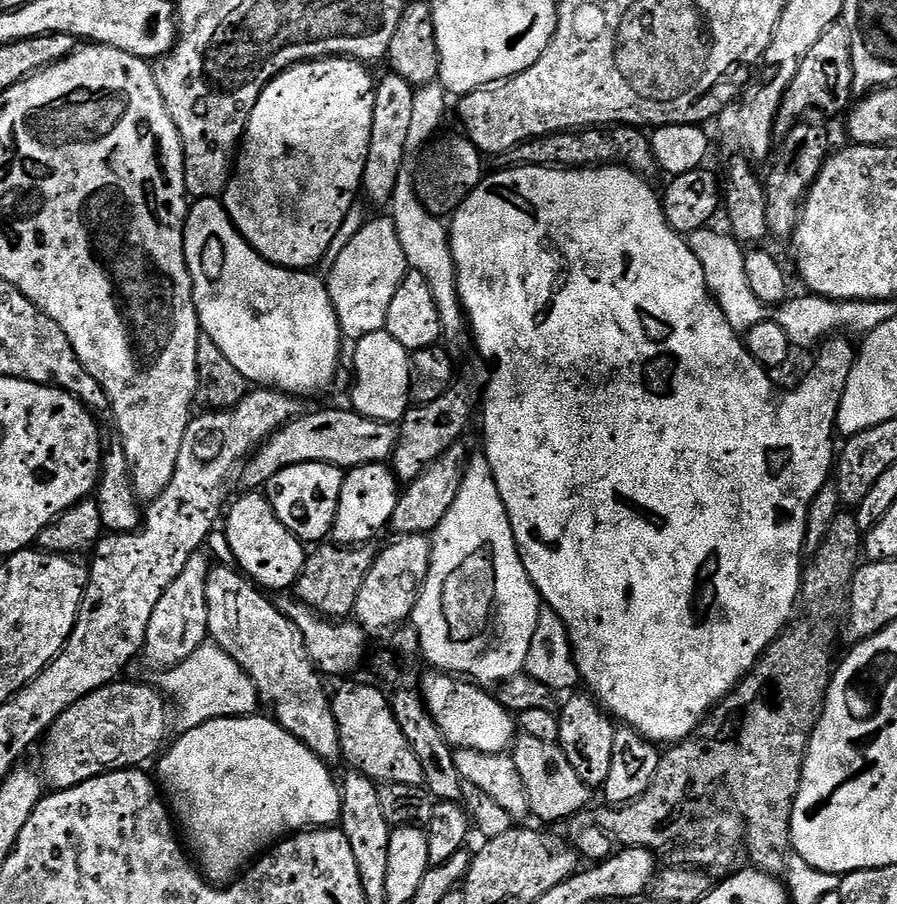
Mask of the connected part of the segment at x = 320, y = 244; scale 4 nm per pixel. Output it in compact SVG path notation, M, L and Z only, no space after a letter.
M325 58L322 60L309 60L307 64L296 64L288 68L282 74L275 76L262 90L254 110L250 114L250 122L244 131L244 139L238 148L238 155L234 161L234 171L231 180L228 181L228 189L224 191L222 203L228 211L234 227L239 230L246 243L272 264L279 268L290 268L293 270L312 270L315 264L323 261L330 242L338 234L346 214L357 203L356 195L359 197L364 183L364 167L368 161L370 150L370 130L374 122L374 76L367 72L365 65L359 60L347 58Z

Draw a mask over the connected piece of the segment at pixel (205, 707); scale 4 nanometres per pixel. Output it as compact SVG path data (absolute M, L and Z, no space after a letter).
M215 642L198 645L185 661L161 671L159 676L158 687L169 701L174 702L174 720L175 723L176 720L180 723L181 733L189 732L192 728L223 716L251 716L257 711L258 697L254 682L242 670L242 666L238 666L238 662L234 662L234 658L230 658L230 654L226 654L226 650L222 650Z

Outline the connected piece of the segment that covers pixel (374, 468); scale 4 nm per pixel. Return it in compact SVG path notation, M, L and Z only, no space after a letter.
M387 463L347 469L342 494L338 498L336 520L332 524L331 539L341 546L364 546L372 542L383 528L391 525L397 499L396 473Z

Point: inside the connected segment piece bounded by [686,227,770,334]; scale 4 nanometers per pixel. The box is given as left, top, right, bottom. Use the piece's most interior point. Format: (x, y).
(721, 256)

